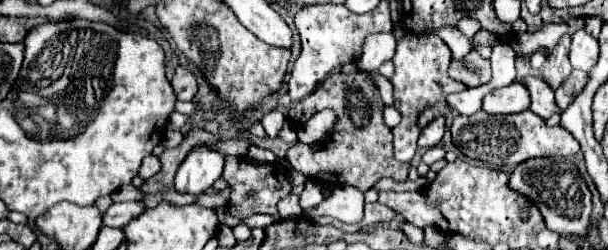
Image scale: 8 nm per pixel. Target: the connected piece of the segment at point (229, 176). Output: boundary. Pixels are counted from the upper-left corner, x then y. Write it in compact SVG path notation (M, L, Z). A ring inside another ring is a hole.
M227 157L225 159L225 169L223 169L223 179L231 185L231 199L229 199L229 213L233 217L251 217L251 215L257 215L257 213L267 213L267 215L273 215L275 221L279 221L279 213L277 213L277 203L279 199L283 199L285 195L291 193L291 185L287 183L287 171L277 165L277 163L253 163L253 161L247 161L243 157ZM253 191L255 193L255 199L253 201L247 201L247 193Z

